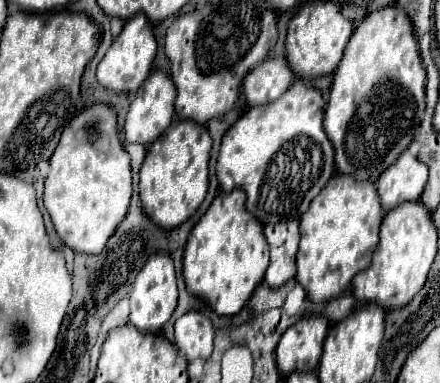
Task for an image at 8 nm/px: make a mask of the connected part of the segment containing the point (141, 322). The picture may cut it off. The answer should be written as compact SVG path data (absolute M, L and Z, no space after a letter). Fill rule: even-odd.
M154 253L150 261L146 261L142 271L136 275L136 281L130 293L130 323L144 333L160 333L164 323L174 313L176 301L178 301L178 291L176 291L174 263L168 255Z

